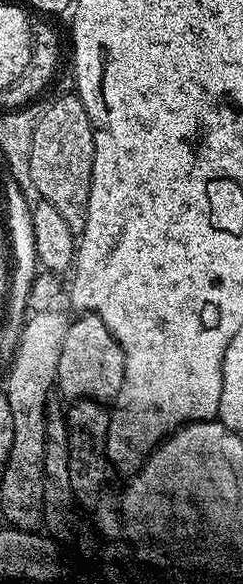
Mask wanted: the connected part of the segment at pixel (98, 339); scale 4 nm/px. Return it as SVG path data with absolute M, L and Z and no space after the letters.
M79 314L67 325L67 333L61 342L61 358L57 363L56 381L58 391L61 390L70 398L86 398L100 402L114 401L121 390L125 378L125 354L118 338L111 332L111 325L102 315Z

